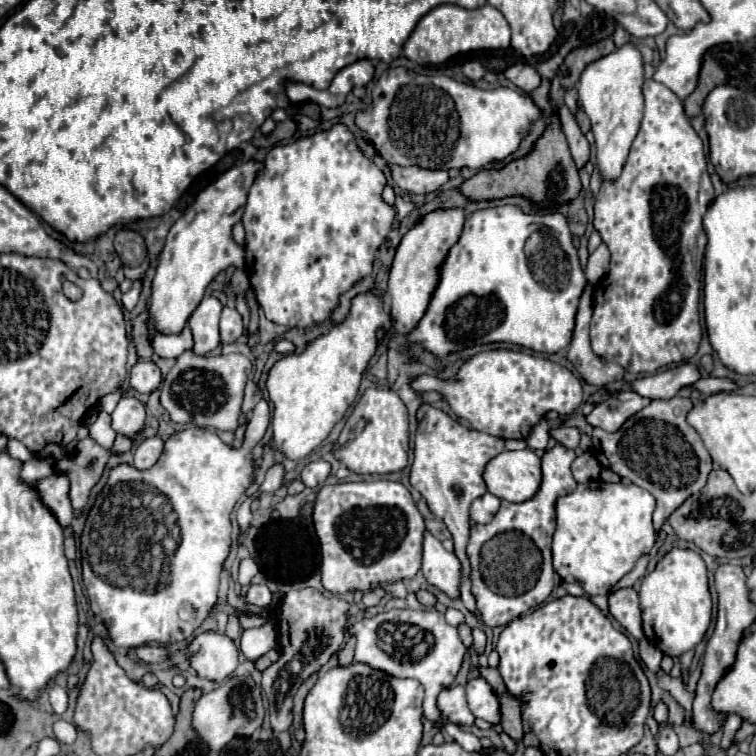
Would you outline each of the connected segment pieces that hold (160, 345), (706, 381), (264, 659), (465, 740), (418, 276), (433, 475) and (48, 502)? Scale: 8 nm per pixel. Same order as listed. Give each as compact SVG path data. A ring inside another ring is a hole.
M149 322L147 332L149 332L149 344L151 344L153 352L161 358L177 358L185 350L193 348L193 336L191 336L191 330L187 326L177 334L161 334Z
M707 376L707 378L701 378L701 380L697 380L693 386L689 386L694 390L699 390L699 392L703 392L703 394L715 394L715 392L727 392L727 390L735 390L737 386L731 382L731 380L727 380L727 378L713 378L713 376Z
M273 648L273 650L269 650L267 654L263 654L259 660L255 660L253 664L255 664L255 668L257 668L257 670L261 670L261 672L263 672L263 670L265 670L265 668L269 668L277 658L279 658L279 650L277 650L277 648Z
M445 722L449 726L449 736L453 736L455 742L459 742L465 750L481 750L481 744L479 744L479 738L475 734L465 734L461 732L459 726L455 726L453 722Z
M437 208L429 214L425 214L401 238L393 266L391 266L389 290L387 290L393 326L399 334L407 334L425 314L429 298L431 298L431 294L437 286L437 280L439 280L439 266L443 264L443 258L447 256L449 248L459 240L463 224L465 224L465 210L463 208L447 208L447 210Z
M421 404L417 410L417 436L415 436L415 458L411 466L411 486L421 492L421 496L427 500L431 512L435 516L441 516L447 530L453 536L455 544L455 556L461 562L463 576L461 576L461 600L469 612L475 610L475 598L471 592L471 570L469 570L469 556L465 554L465 546L469 544L469 532L471 532L471 518L469 518L469 506L473 500L481 498L481 494L487 492L485 482L481 478L485 464L503 452L505 440L477 432L471 428L461 426L457 420L453 420L443 410Z
M53 474L49 478L41 478L39 482L35 482L33 488L37 490L37 494L39 494L41 502L45 504L45 508L53 512L57 522L63 528L69 528L71 520L73 520L71 502L69 502L69 496L67 496L69 480L63 474Z

